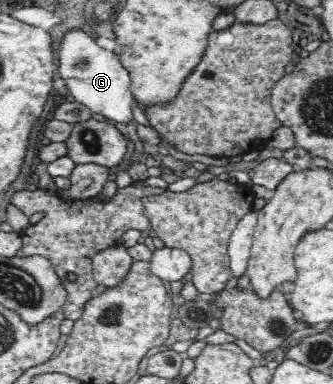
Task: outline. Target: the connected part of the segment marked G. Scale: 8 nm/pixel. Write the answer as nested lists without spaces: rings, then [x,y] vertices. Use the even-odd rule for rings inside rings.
[[[72,29],[64,33],[58,45],[57,73],[64,79],[65,86],[74,96],[74,101],[86,106],[91,112],[100,113],[107,119],[117,121],[119,125],[127,125],[132,121],[132,108],[134,96],[132,93],[131,79],[127,69],[121,64],[119,57],[112,51],[106,51],[96,44],[92,37],[82,29]]]

